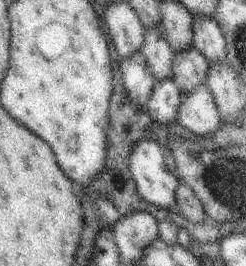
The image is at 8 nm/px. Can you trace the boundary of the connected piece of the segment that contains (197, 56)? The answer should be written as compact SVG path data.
M198 47L177 51L174 60L175 80L185 92L198 89L202 84L208 84L212 62Z

